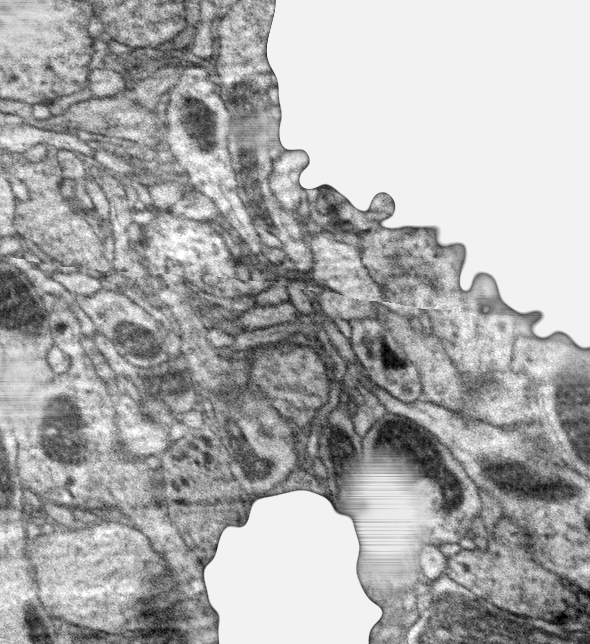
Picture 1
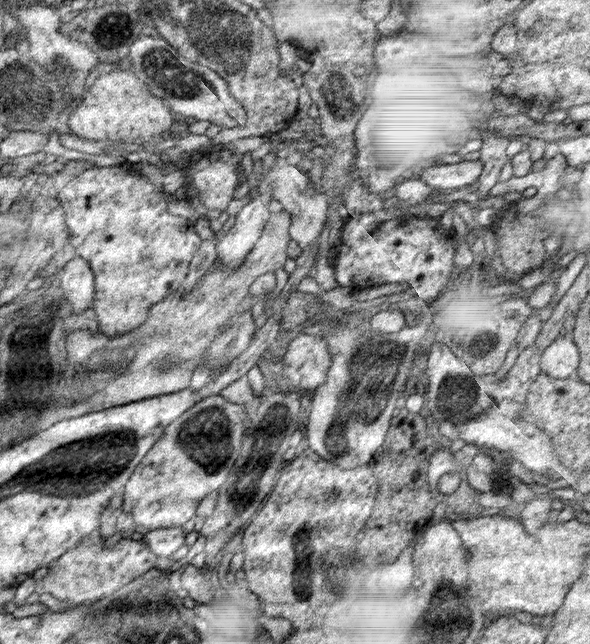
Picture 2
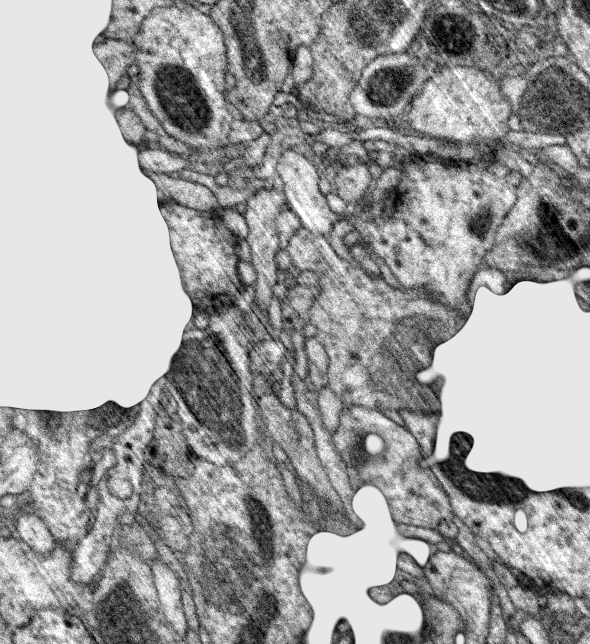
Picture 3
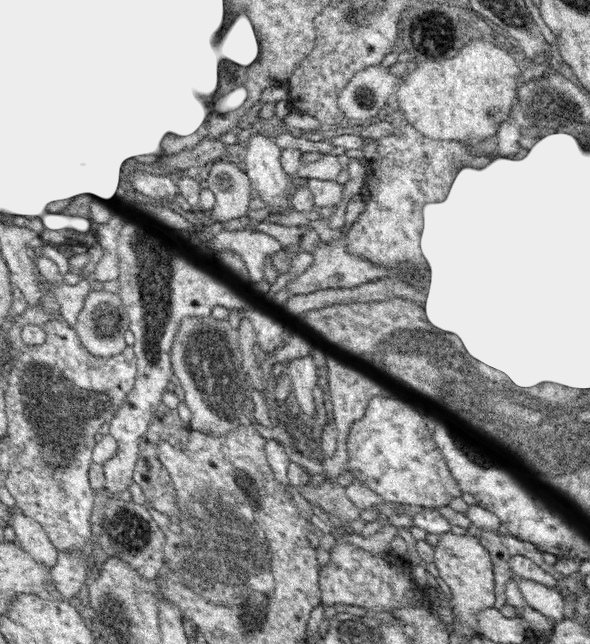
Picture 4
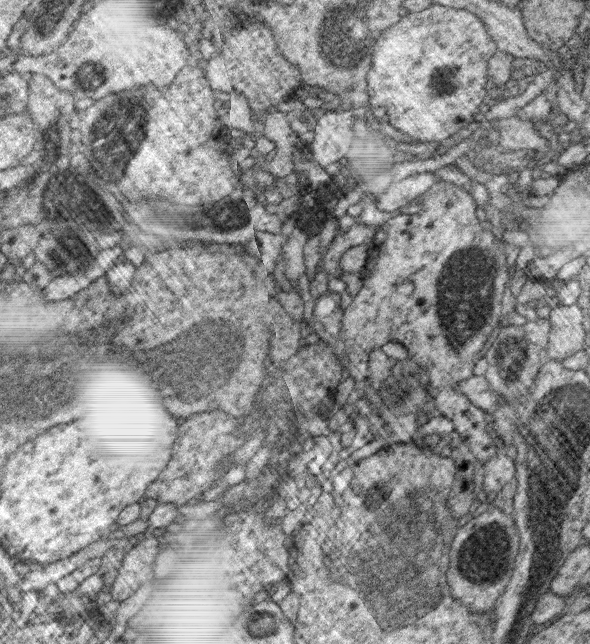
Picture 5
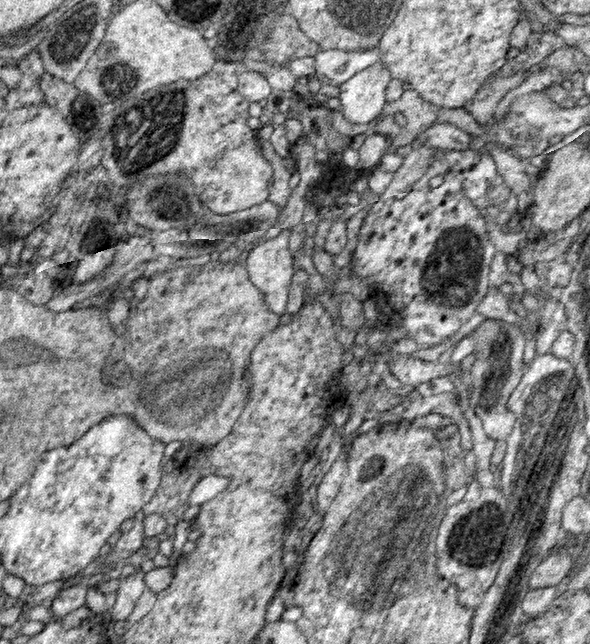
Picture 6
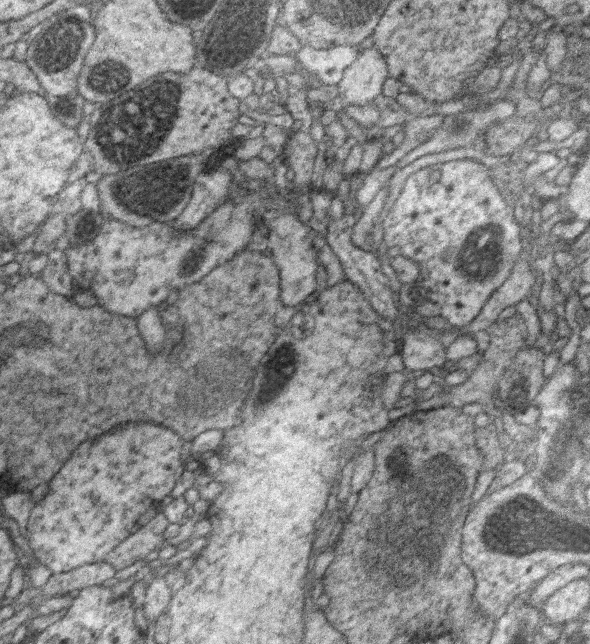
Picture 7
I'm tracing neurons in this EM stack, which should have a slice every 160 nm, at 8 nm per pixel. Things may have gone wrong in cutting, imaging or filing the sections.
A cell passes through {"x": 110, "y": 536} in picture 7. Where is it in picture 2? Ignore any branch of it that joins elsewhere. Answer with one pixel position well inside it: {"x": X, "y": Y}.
{"x": 34, "y": 502}

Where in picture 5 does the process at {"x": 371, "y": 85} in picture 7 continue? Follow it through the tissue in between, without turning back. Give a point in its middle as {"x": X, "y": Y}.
{"x": 333, "y": 133}

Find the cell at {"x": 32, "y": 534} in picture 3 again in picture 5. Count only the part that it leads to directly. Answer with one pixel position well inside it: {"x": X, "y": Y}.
{"x": 567, "y": 578}

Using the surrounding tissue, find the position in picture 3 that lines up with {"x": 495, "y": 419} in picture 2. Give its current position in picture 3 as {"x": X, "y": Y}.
{"x": 85, "y": 429}

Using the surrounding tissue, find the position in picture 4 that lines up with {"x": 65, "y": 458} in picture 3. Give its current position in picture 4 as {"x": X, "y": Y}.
{"x": 71, "y": 449}

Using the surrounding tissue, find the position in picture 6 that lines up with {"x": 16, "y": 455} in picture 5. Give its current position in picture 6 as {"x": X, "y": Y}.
{"x": 3, "y": 479}

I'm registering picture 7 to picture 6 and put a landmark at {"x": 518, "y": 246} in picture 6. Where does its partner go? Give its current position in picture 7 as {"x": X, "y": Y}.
{"x": 536, "y": 240}

